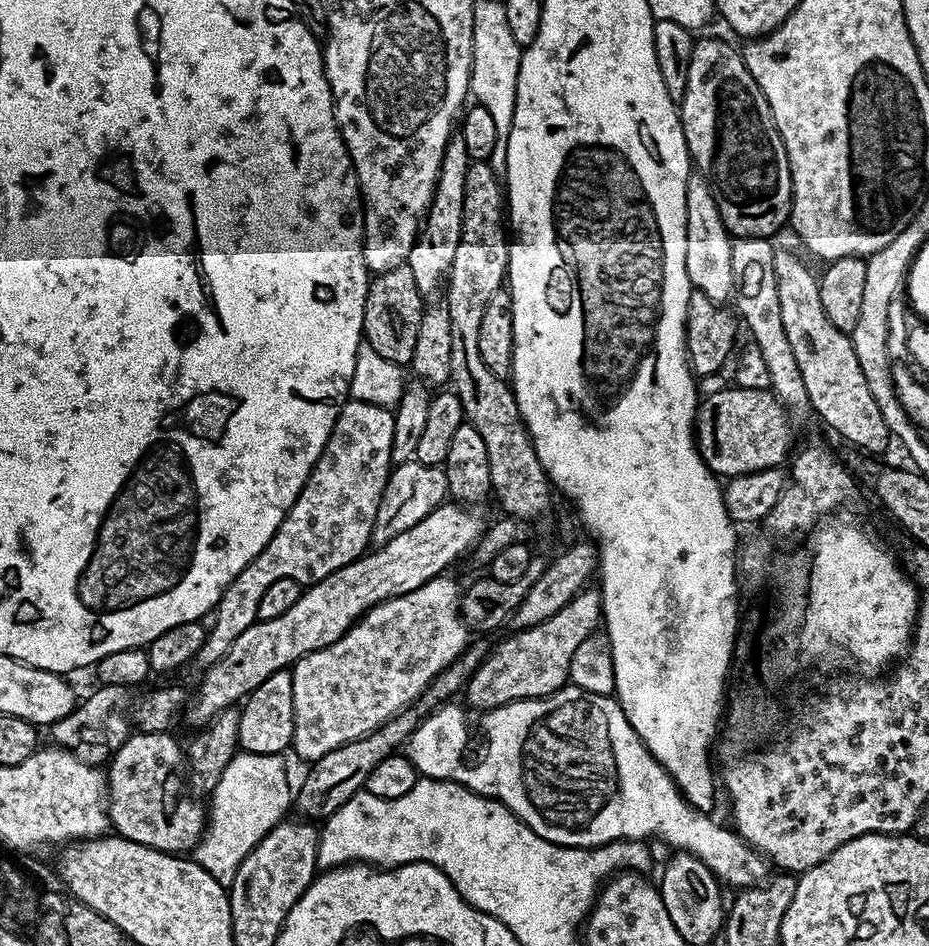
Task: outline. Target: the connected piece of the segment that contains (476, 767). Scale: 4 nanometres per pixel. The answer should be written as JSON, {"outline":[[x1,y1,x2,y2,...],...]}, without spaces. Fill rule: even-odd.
{"outline":[[565,686,557,690,554,694,540,696,537,700,512,700,509,704,504,704,500,708,487,709,481,715,484,717,480,720,481,732,477,740,472,737,472,720,468,717,469,709,467,707,464,708,459,708,456,702,445,702,441,704,439,708,429,711,421,719,419,726,412,732,411,736,408,737,406,741,406,755,421,777,430,780,449,780,455,784,466,786,472,792,488,796,492,800,501,800,523,824,530,826,530,830,534,830,534,834,538,834,555,844,570,846,571,848,597,848,615,840,647,841,649,839,648,836,657,836,658,839,665,840,669,844,669,849,689,852,691,856,697,856,725,885,733,884,733,889,743,890,757,884,765,883,766,877,769,875,769,861,761,853,757,852,756,849,750,847,741,836,737,836,731,827,723,828,722,825,715,824,711,820,713,818,711,815,693,808,684,799,684,795,680,793,679,788,676,787,676,783,672,781,672,775,653,758,650,750,642,742,642,738,638,738,634,726,630,726,630,722,622,710,620,701,616,699,615,695,603,696,602,694,590,694,586,690,575,686]]}

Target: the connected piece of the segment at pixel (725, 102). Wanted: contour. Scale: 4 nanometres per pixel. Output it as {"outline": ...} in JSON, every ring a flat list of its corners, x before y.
{"outline":[[697,39,692,45,686,94,679,101,678,111,691,163,710,186,729,233,736,238,775,237,775,232,789,223,792,214,792,175,770,102,766,102,766,94,762,94,758,82,754,82,743,55,724,40]]}

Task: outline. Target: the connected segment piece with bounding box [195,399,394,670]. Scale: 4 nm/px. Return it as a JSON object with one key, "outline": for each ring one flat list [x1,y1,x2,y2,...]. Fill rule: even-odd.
{"outline":[[354,399,340,407,322,454,278,530,264,549,241,570,238,578,226,586,216,604,216,621,212,628,210,624,202,650,198,650,195,658,201,669,217,664,226,650,234,646,238,634,256,623,258,601,270,582,278,582,278,578,294,578,294,582,301,586,311,586,369,551,375,515,394,467,393,442,393,409]]}

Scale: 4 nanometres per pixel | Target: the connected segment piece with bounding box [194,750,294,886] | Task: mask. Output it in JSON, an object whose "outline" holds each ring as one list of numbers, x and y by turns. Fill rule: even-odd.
{"outline":[[243,750,237,751,236,757,226,766,226,770,222,770,222,778,218,778,218,786,214,786,214,790,210,794,210,800,206,808,206,827,204,835,200,837,194,849,194,859,197,864,201,864,210,875,217,880,219,884,225,886,231,885,233,878,238,874,238,866,250,854,250,850,254,850,254,846,258,846,258,842,262,842,262,838,266,838,266,834,276,824,281,823,285,819,287,808,291,809,294,804,294,788,293,785,288,785,288,768,284,765,285,757,283,755,275,756,274,754,254,754]]}

